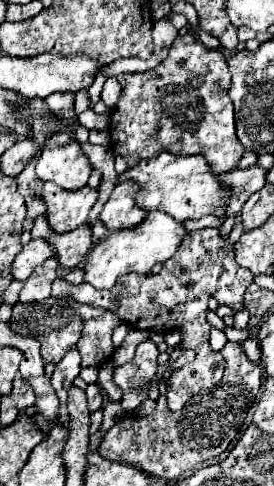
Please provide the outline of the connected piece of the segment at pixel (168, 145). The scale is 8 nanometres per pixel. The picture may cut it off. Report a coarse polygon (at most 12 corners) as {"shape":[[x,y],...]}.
{"shape":[[177,36],[149,72],[119,74],[111,148],[237,168],[221,50]]}

